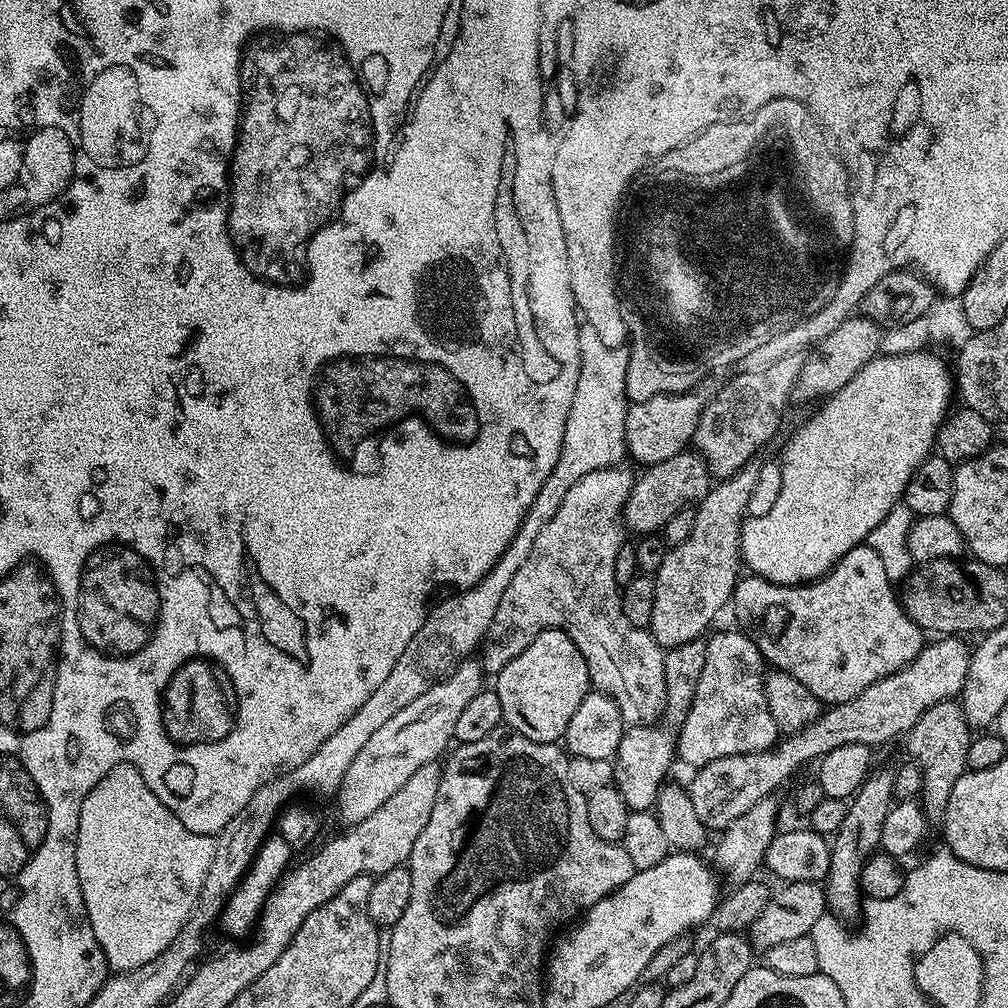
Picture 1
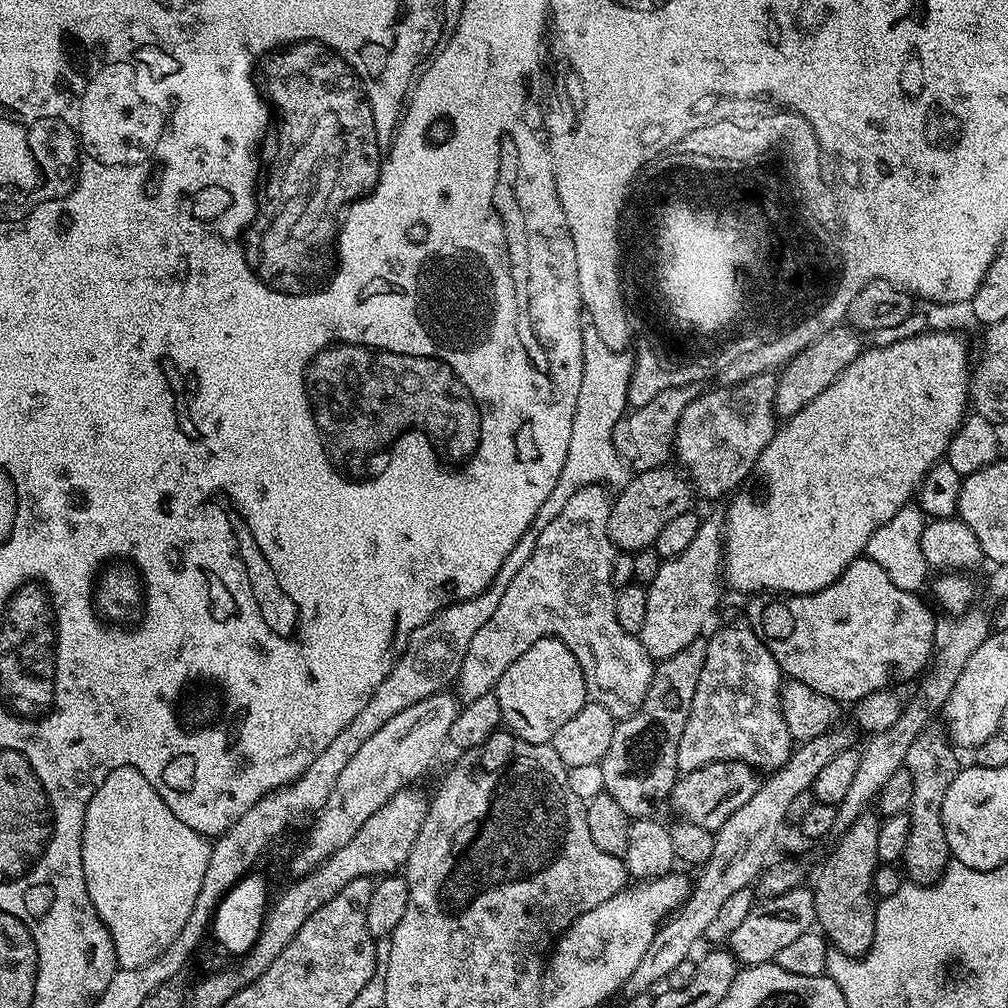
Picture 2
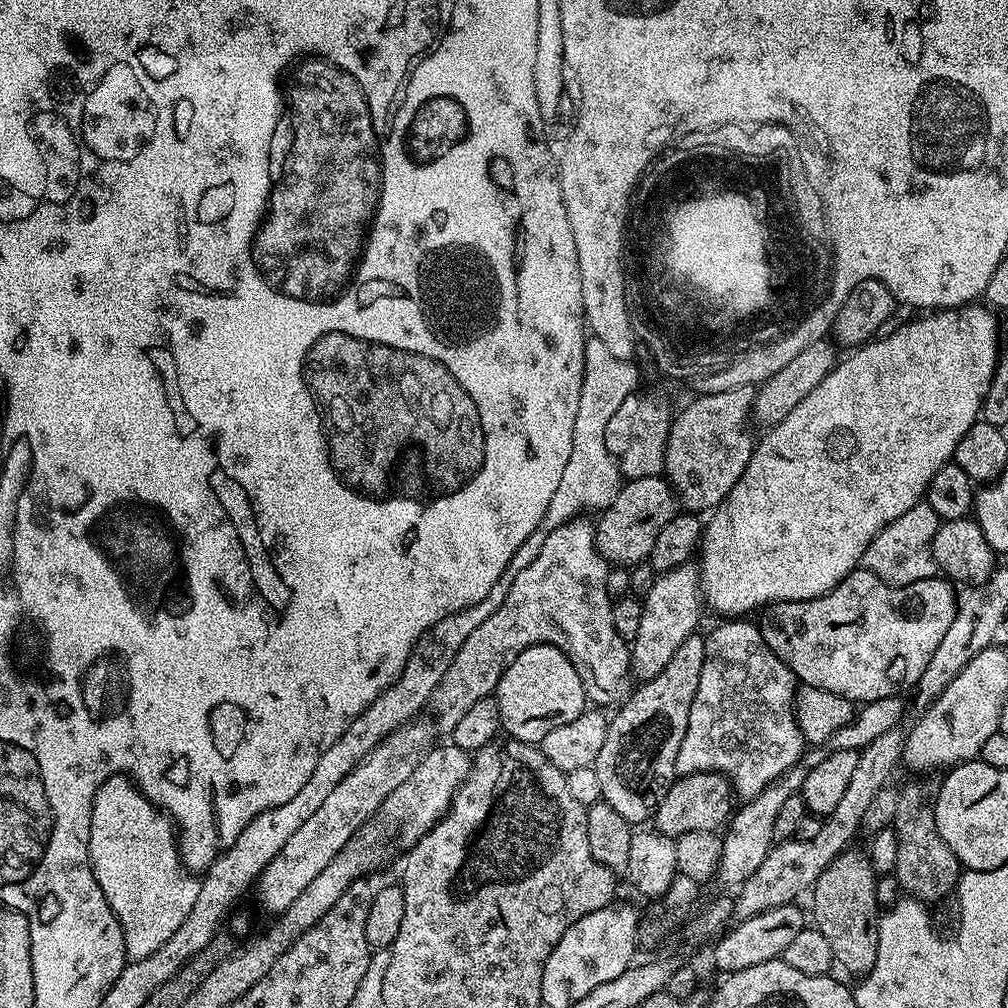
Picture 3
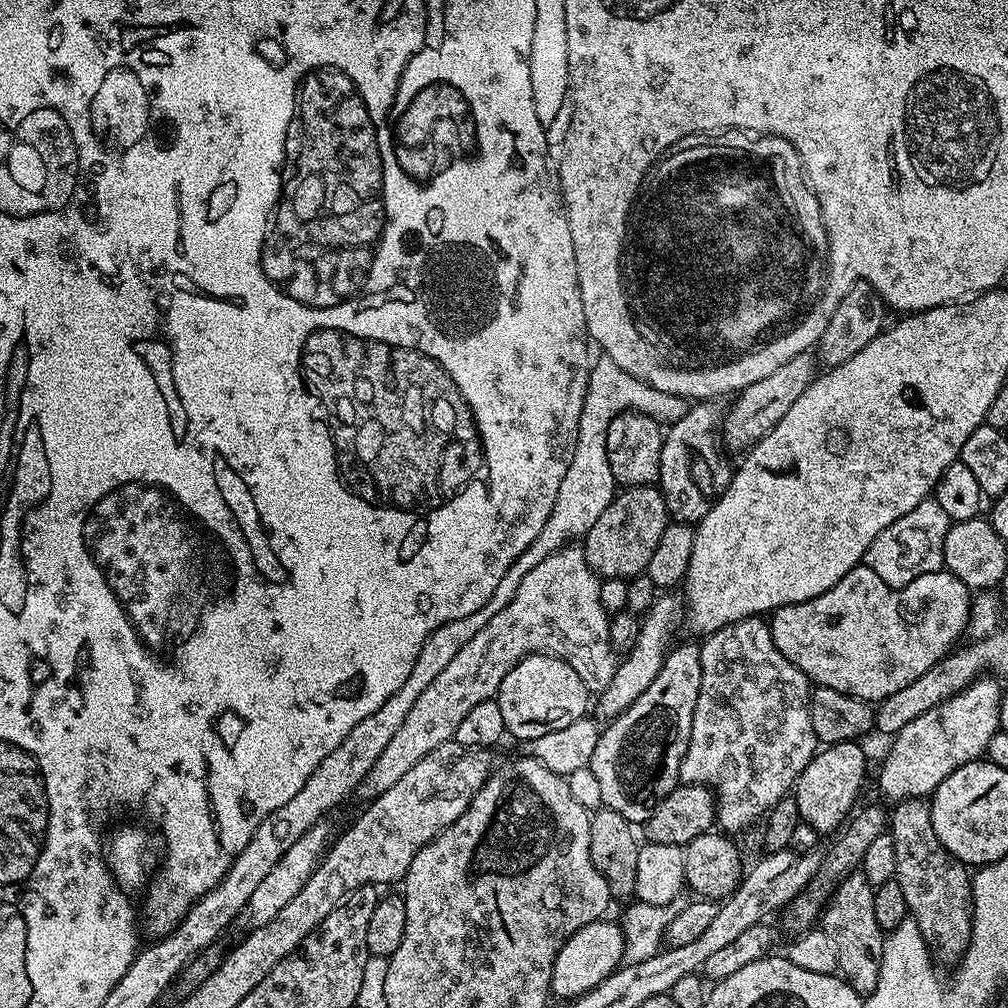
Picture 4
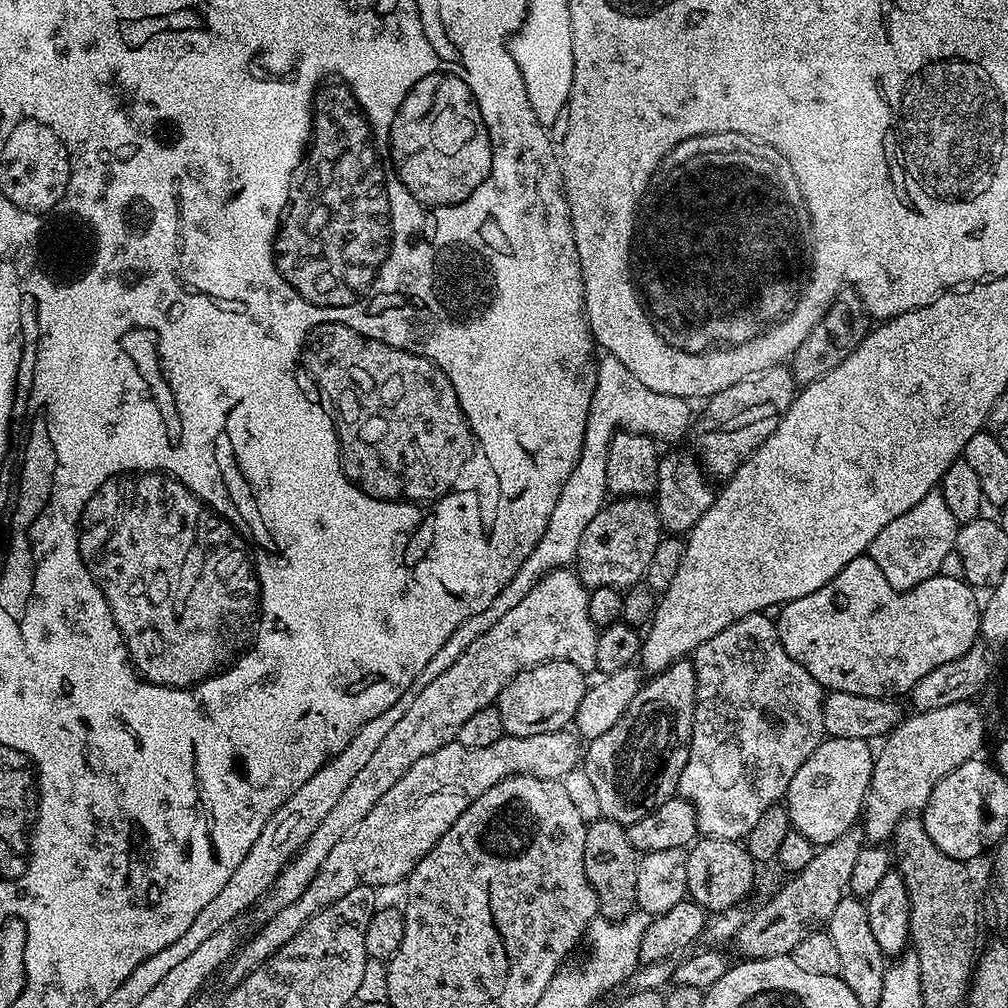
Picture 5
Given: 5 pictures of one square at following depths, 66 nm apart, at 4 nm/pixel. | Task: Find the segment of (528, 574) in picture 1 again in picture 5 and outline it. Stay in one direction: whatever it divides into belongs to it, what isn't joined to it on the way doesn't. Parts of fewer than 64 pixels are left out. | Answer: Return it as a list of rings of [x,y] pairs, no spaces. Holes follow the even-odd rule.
[[[571,567],[555,568],[553,572],[546,573],[530,590],[530,594],[526,594],[526,598],[522,598],[522,602],[514,606],[514,610],[506,610],[506,614],[502,614],[502,618],[498,618],[498,622],[494,622],[494,626],[490,626],[486,634],[474,638],[474,642],[466,646],[466,650],[458,658],[458,662],[450,666],[450,670],[442,670],[442,674],[438,674],[438,678],[434,678],[434,682],[430,682],[426,690],[416,693],[414,702],[410,702],[410,710],[406,710],[406,714],[402,714],[402,718],[398,718],[398,723],[390,729],[390,734],[382,738],[378,750],[374,750],[374,755],[368,759],[366,766],[362,766],[361,772],[354,777],[354,782],[346,786],[346,791],[342,793],[342,798],[338,798],[334,810],[330,810],[326,818],[322,818],[322,826],[318,826],[318,830],[310,834],[304,847],[280,871],[274,891],[266,900],[269,909],[290,906],[290,902],[294,902],[294,898],[298,898],[302,890],[306,890],[306,886],[310,886],[312,879],[320,873],[322,862],[326,862],[330,850],[334,850],[334,846],[338,846],[338,842],[342,842],[342,838],[359,826],[362,818],[370,814],[370,810],[374,810],[378,798],[382,798],[382,794],[386,794],[386,790],[390,790],[390,786],[394,786],[394,782],[398,782],[398,778],[402,778],[402,774],[406,774],[406,770],[410,770],[410,766],[414,766],[418,758],[453,743],[466,718],[478,714],[478,710],[493,707],[499,701],[500,691],[519,672],[525,672],[535,664],[545,664],[548,660],[565,660],[574,662],[574,666],[581,668],[585,674],[591,673],[596,666],[594,654],[598,651],[598,629],[590,618],[588,593],[589,589],[585,588]]]

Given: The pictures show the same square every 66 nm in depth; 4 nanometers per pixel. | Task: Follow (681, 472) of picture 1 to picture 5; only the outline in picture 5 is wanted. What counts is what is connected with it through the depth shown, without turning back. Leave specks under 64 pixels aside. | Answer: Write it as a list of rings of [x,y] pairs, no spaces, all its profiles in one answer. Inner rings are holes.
[[[621,497],[604,505],[593,521],[586,526],[582,542],[578,542],[578,554],[574,571],[585,588],[610,586],[627,590],[641,583],[648,575],[650,558],[658,550],[662,538],[660,519],[655,503],[647,497]]]

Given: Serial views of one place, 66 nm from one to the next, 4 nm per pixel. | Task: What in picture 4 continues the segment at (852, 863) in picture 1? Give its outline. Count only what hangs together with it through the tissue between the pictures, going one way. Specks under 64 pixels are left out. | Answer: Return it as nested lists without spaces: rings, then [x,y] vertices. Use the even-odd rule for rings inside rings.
[[[863,871],[853,872],[832,889],[822,909],[822,927],[838,954],[838,972],[842,979],[858,993],[872,992],[878,986],[886,932],[874,918],[874,886]]]

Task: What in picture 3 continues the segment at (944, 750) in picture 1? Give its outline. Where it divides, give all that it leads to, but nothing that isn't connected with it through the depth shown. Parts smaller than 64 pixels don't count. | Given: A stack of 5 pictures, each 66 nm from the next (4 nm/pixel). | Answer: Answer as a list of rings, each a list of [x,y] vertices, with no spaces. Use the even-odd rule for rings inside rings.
[[[912,778],[905,788],[899,789],[898,811],[894,814],[891,828],[896,832],[898,854],[896,855],[895,878],[900,883],[901,893],[913,900],[919,900],[929,906],[935,900],[944,900],[953,895],[960,880],[962,865],[959,858],[946,846],[942,834],[938,834],[936,821],[936,795],[940,789],[940,780],[932,778]]]

